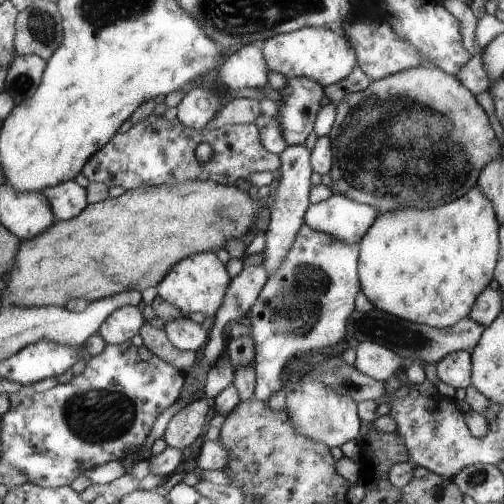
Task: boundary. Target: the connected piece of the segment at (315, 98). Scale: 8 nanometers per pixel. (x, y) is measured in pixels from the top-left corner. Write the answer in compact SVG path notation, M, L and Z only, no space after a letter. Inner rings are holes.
M306 77L290 78L278 94L282 102L277 104L276 122L282 126L286 144L305 144L310 132L315 130L315 120L324 104L323 85Z

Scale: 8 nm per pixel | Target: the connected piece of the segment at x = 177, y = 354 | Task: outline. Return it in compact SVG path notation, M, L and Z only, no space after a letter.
M144 324L144 332L140 332L143 344L147 348L152 348L152 352L156 352L156 356L164 356L164 360L168 360L169 364L180 364L180 368L184 371L194 364L198 354L196 352L184 352L178 350L170 340L164 329L154 327L151 324Z

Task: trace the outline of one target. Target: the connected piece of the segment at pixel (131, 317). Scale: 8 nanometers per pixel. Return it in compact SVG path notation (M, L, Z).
M126 305L115 310L102 322L98 333L106 344L117 345L131 342L130 338L138 334L144 324L144 316L138 310L139 306Z

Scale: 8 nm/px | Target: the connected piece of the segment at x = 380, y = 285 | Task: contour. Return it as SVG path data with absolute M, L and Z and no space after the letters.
M474 187L456 202L429 209L383 212L360 240L359 280L374 308L405 321L437 329L450 328L470 315L476 299L492 282L499 262L499 217L495 205Z

